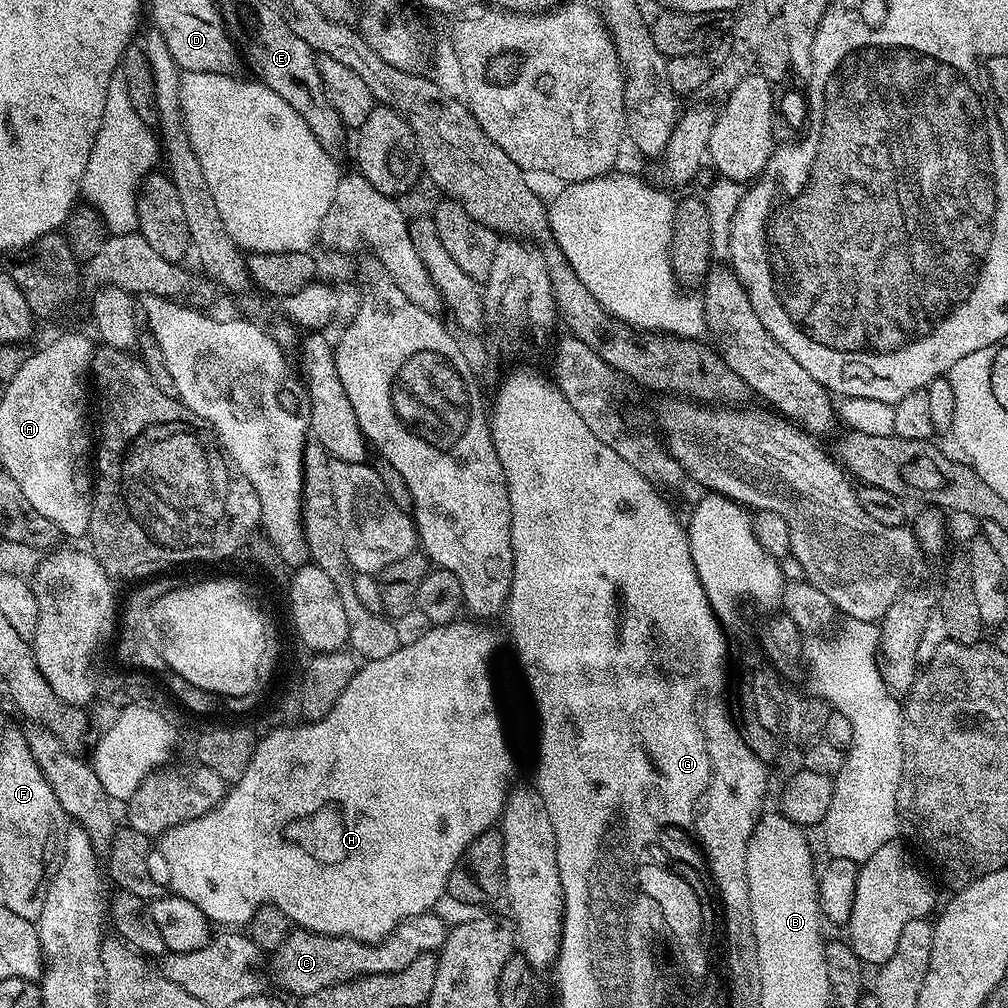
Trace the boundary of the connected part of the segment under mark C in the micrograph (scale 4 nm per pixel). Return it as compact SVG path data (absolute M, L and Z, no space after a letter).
M435 911L423 912L414 918L406 918L385 940L376 944L363 944L348 936L319 936L317 932L289 931L282 946L271 953L272 976L296 998L309 996L318 990L326 990L335 984L348 984L359 976L394 974L406 970L414 958L431 952L439 953L450 928Z

